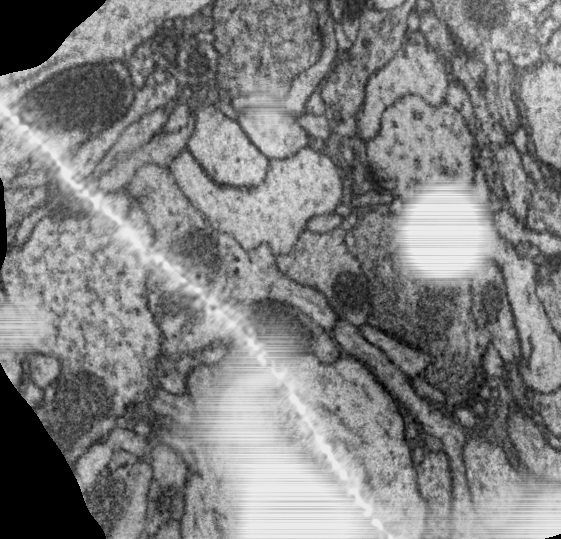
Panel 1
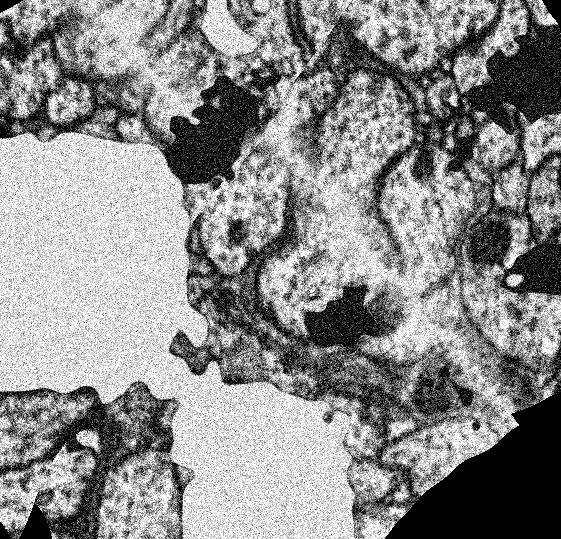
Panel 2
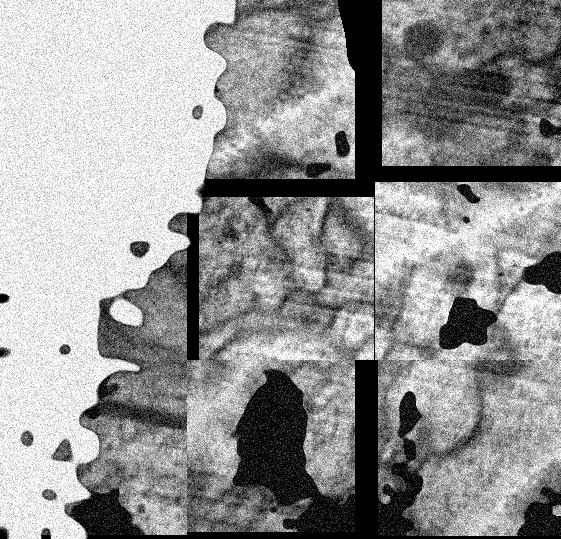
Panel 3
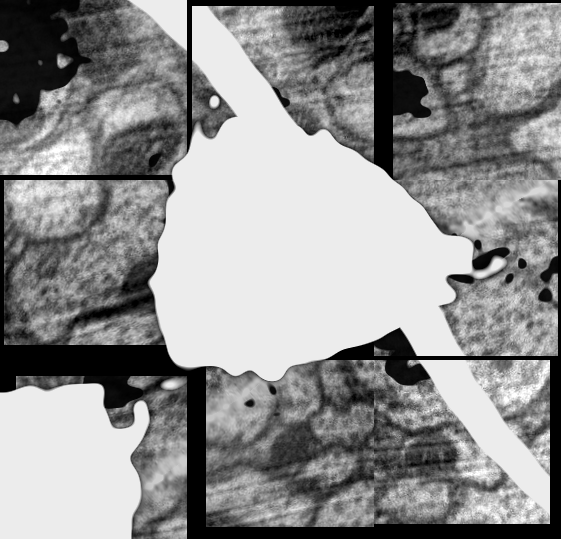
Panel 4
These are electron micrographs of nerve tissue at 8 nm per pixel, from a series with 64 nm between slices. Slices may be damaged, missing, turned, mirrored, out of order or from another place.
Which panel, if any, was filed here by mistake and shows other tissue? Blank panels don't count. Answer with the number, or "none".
1

